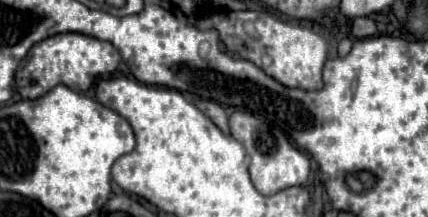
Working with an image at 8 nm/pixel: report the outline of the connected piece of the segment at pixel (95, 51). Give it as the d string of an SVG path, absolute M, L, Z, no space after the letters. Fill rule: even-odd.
M62 33L48 37L32 47L24 65L20 65L16 71L16 87L24 99L38 99L60 83L74 91L88 91L100 75L116 71L118 63L120 53L112 43L82 33Z

